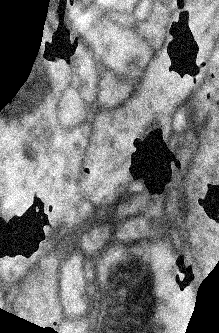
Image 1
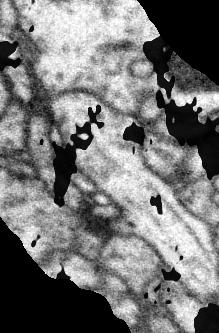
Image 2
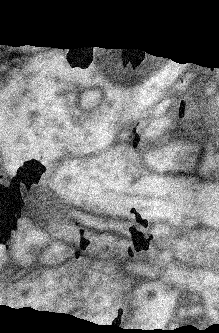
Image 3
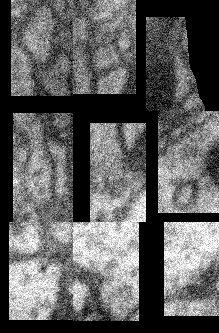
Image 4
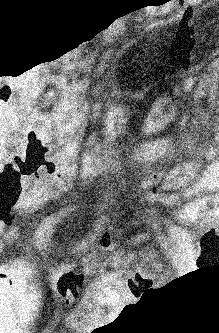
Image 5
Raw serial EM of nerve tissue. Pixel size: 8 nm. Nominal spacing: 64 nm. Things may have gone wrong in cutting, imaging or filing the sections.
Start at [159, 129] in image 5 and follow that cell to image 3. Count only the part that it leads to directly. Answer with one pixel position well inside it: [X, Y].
[178, 156]

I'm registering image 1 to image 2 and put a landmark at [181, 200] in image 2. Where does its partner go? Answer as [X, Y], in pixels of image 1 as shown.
[155, 47]

